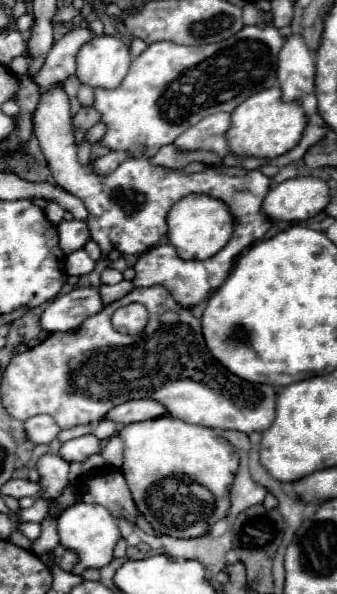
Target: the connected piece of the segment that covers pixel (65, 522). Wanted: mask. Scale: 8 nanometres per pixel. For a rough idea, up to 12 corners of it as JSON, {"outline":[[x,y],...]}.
{"outline":[[99,504],[57,518],[59,544],[79,562],[73,574],[113,560],[117,518]]}

